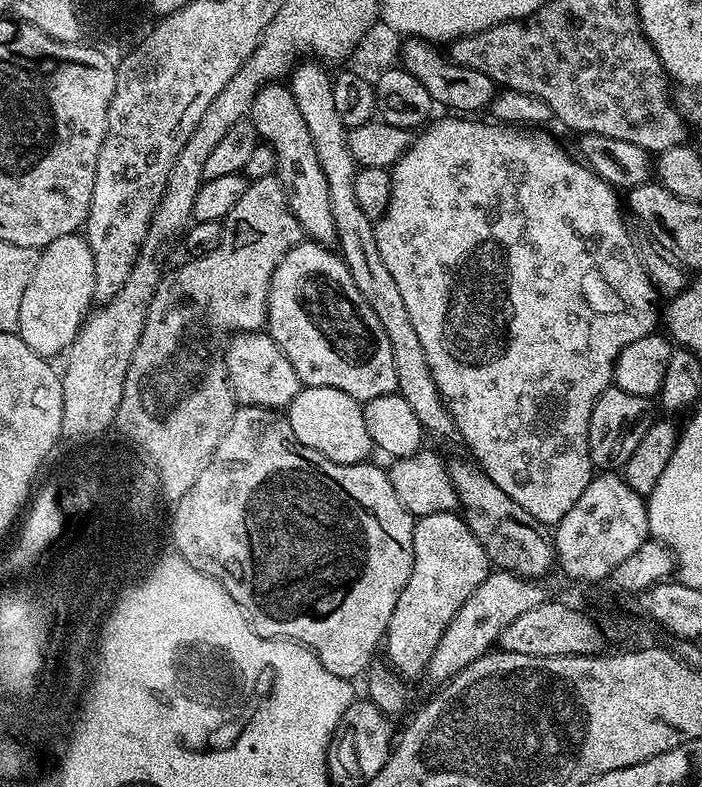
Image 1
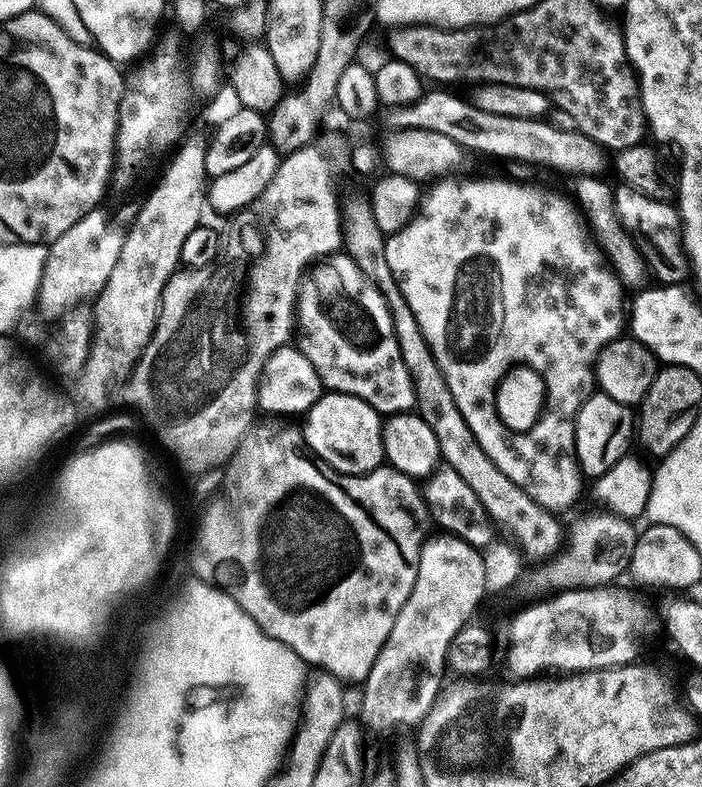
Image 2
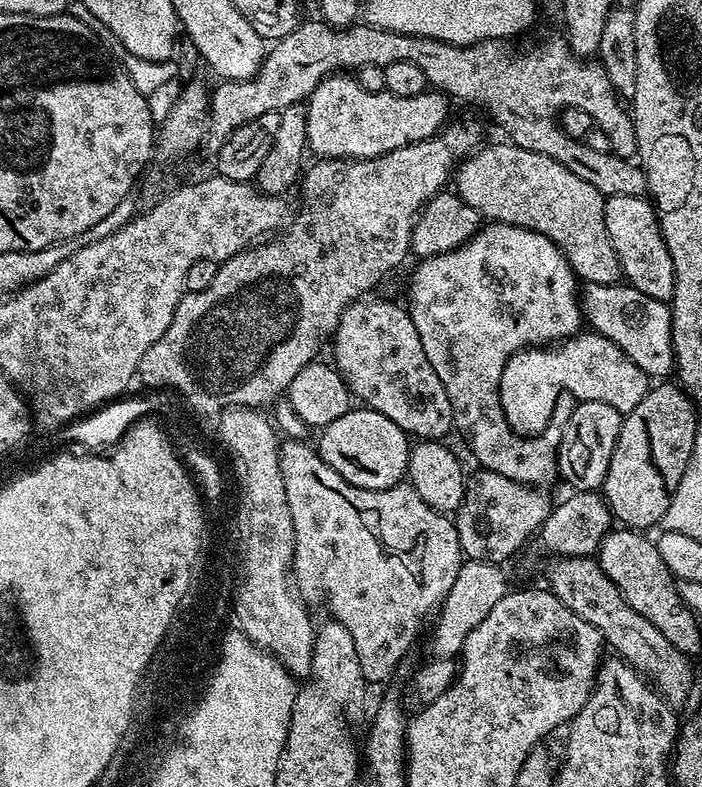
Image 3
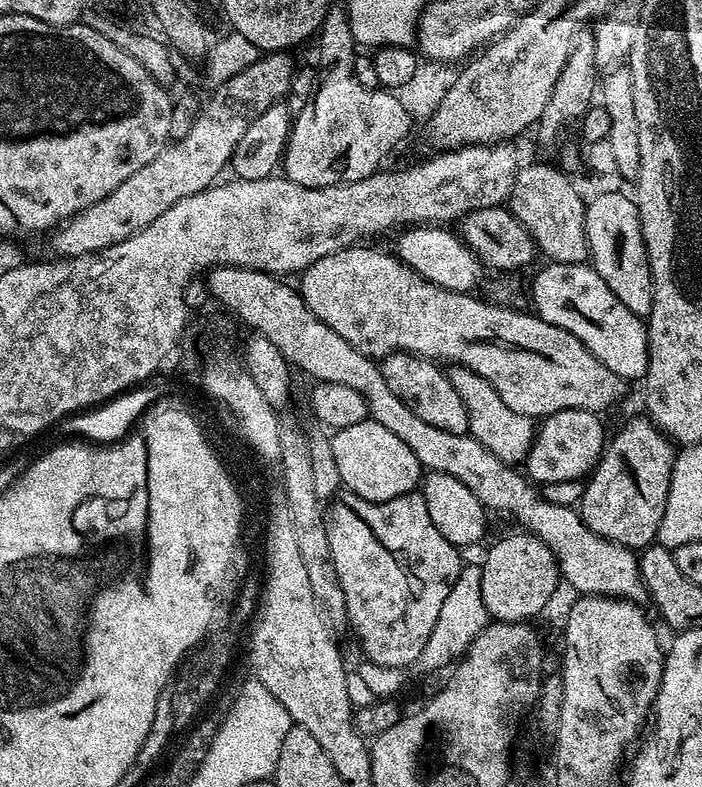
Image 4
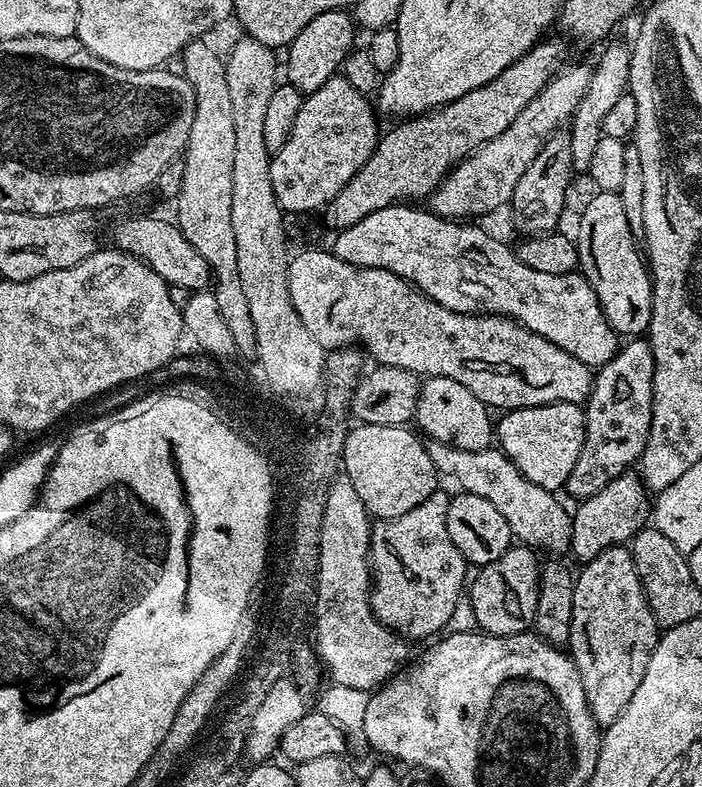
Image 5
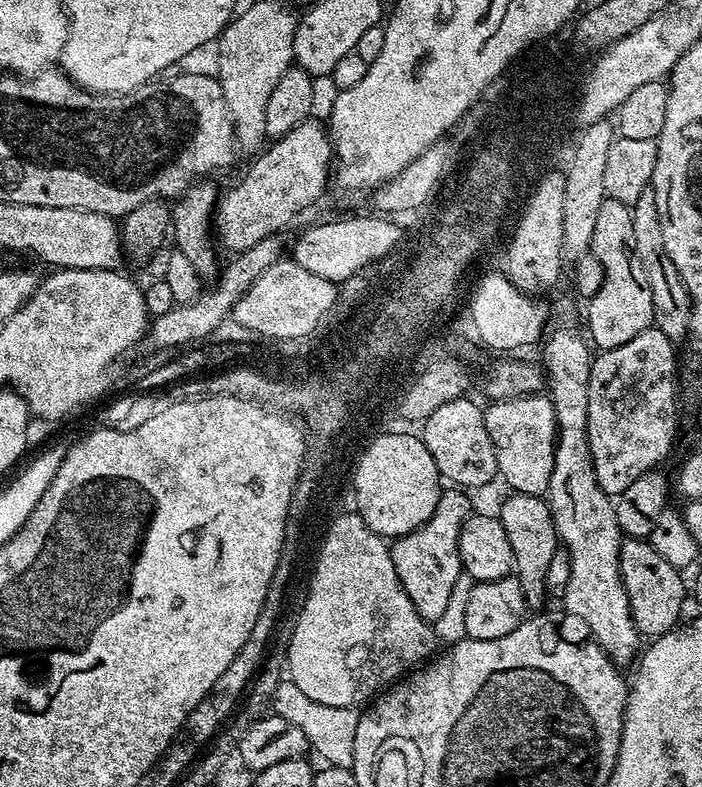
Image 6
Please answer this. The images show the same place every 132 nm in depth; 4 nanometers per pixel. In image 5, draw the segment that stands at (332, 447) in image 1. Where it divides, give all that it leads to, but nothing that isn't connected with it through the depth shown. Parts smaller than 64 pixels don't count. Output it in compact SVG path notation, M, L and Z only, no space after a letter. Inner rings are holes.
M357 423L346 438L342 472L350 478L350 482L354 482L354 490L358 490L362 506L366 506L369 517L376 520L393 520L402 514L410 514L414 506L422 506L426 498L438 491L438 473L434 462L430 462L425 441L411 427L399 424L382 426Z

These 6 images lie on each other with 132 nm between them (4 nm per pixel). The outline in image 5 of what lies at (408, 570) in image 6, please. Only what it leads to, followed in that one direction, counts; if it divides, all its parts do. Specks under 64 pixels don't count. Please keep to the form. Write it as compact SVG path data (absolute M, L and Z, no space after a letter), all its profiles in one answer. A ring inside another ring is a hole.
M438 490L433 496L426 498L422 506L414 506L410 514L402 514L393 519L398 522L398 526L402 526L404 536L408 538L408 548L404 548L408 552L404 558L414 572L416 592L408 594L406 598L386 598L386 594L382 594L384 590L372 590L372 612L376 619L412 642L422 639L423 636L435 637L443 633L450 622L450 614L454 614L454 606L458 606L466 592L470 564L447 533L446 514L449 499L449 493Z

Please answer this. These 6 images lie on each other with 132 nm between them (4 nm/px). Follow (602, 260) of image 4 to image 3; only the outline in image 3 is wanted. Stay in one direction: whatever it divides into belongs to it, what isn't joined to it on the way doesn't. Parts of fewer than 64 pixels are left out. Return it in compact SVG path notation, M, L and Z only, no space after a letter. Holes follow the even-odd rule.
M609 196L605 199L605 226L623 272L623 279L650 298L672 299L674 266L660 233L651 199L644 196Z

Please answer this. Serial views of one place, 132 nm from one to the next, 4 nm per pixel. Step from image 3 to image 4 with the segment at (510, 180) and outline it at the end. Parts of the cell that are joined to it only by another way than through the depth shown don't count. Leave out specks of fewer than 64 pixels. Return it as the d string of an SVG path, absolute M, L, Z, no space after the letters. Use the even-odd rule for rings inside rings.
M528 164L516 173L510 209L533 236L537 249L551 263L585 263L589 259L585 236L586 202L575 192L573 181L555 165Z

